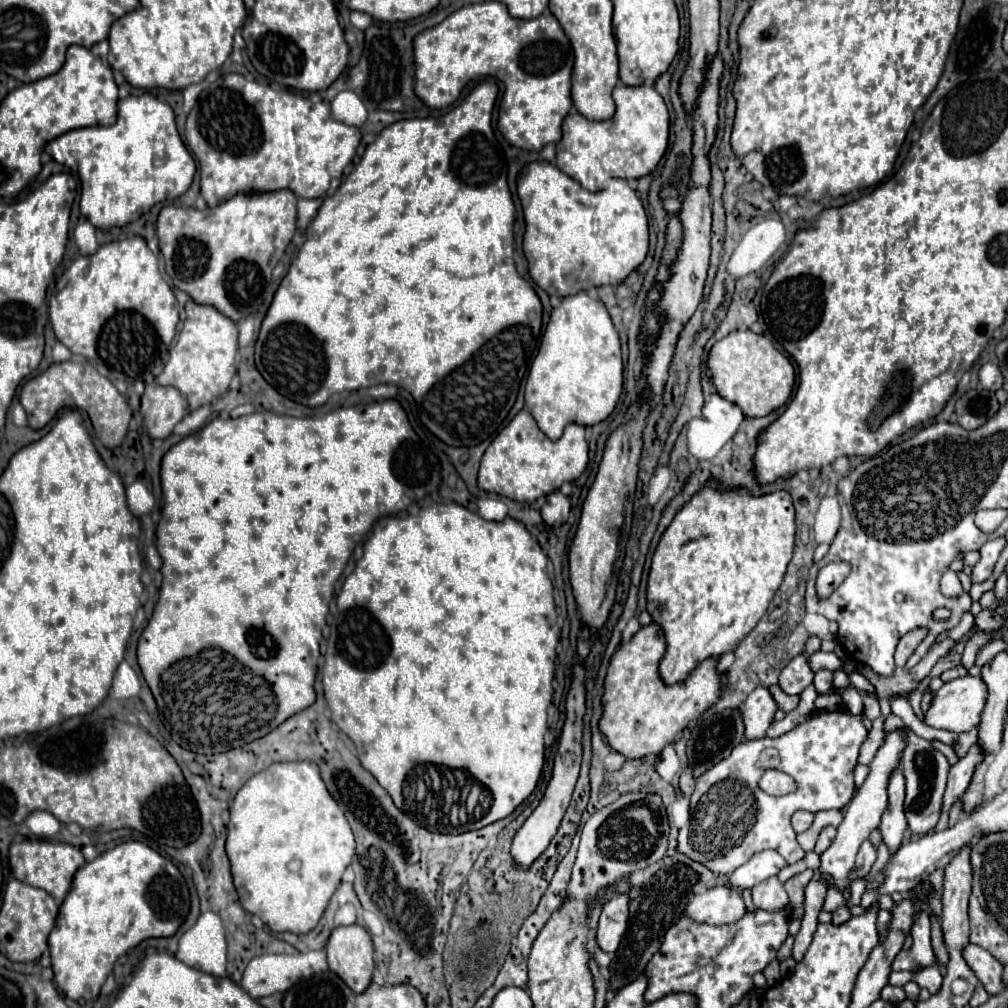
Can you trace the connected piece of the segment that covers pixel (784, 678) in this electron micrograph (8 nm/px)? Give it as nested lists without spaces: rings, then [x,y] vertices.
[[[801,652],[797,654],[797,658],[791,658],[789,666],[783,668],[783,672],[779,674],[779,686],[787,692],[787,694],[801,694],[805,686],[809,686],[813,682],[813,670],[809,666],[809,658]]]

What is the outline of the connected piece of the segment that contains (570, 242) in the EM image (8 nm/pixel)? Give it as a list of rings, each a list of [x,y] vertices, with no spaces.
[[[533,162],[519,176],[517,190],[525,214],[523,252],[529,262],[529,276],[549,296],[565,298],[565,294],[577,294],[581,290],[589,290],[591,286],[619,286],[643,264],[649,252],[647,214],[627,180],[613,178],[605,190],[593,194],[583,190],[579,182],[563,174],[555,164]]]

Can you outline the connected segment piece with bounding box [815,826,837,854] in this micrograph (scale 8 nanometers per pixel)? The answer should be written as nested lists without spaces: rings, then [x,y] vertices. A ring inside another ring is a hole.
[[[827,826],[827,828],[823,828],[823,830],[821,830],[821,834],[819,834],[819,840],[817,840],[815,852],[817,852],[817,854],[823,854],[823,852],[825,852],[825,850],[831,846],[831,842],[833,842],[835,834],[837,834],[837,830],[835,830],[833,826]]]

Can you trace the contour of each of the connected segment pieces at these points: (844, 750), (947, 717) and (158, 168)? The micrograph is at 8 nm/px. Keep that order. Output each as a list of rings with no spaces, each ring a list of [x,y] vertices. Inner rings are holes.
[[[845,708],[835,712],[817,712],[805,722],[797,724],[791,732],[779,736],[779,738],[761,738],[761,740],[747,740],[733,748],[731,756],[709,768],[695,786],[693,798],[691,798],[691,826],[687,840],[681,840],[679,850],[687,854],[691,860],[697,860],[705,864],[715,874],[731,874],[735,868],[743,866],[753,854],[773,848],[777,850],[789,864],[799,862],[805,852],[801,850],[797,842],[797,834],[791,828],[791,816],[797,810],[807,812],[821,812],[821,810],[833,810],[843,808],[849,804],[849,800],[855,794],[855,782],[853,782],[853,768],[859,758],[859,748],[867,738],[867,730],[863,726],[861,714],[851,714]],[[775,768],[785,774],[789,774],[797,782],[797,790],[787,796],[771,796],[765,794],[759,788],[759,778],[763,776],[763,770]],[[741,784],[749,788],[751,792],[741,792]]]
[[[961,676],[941,686],[933,696],[933,704],[925,714],[925,724],[933,728],[967,732],[985,708],[985,682],[981,676]]]
[[[151,94],[119,100],[117,122],[111,126],[77,128],[49,142],[45,151],[58,163],[77,170],[81,178],[81,214],[99,230],[123,228],[159,202],[187,192],[195,176],[195,160],[175,128],[169,104]]]

